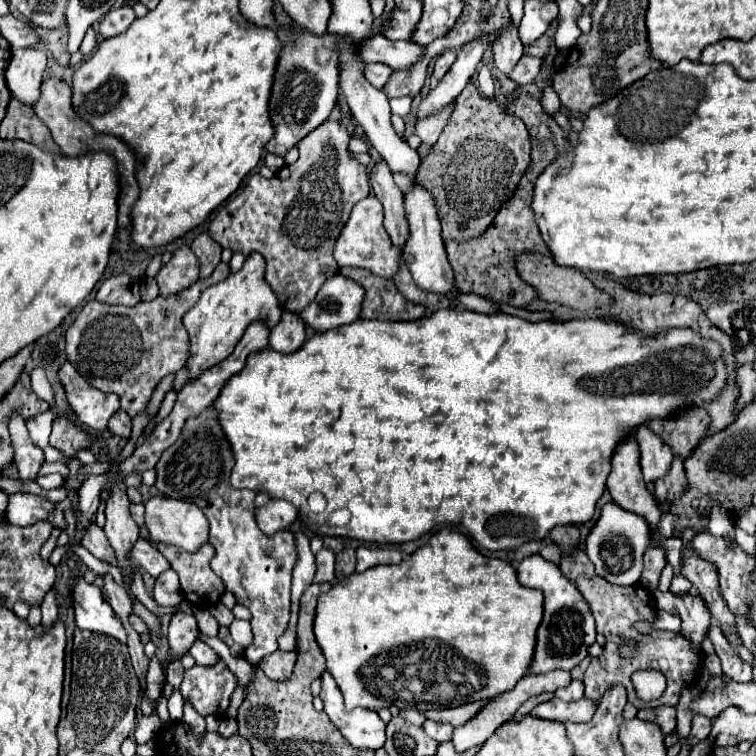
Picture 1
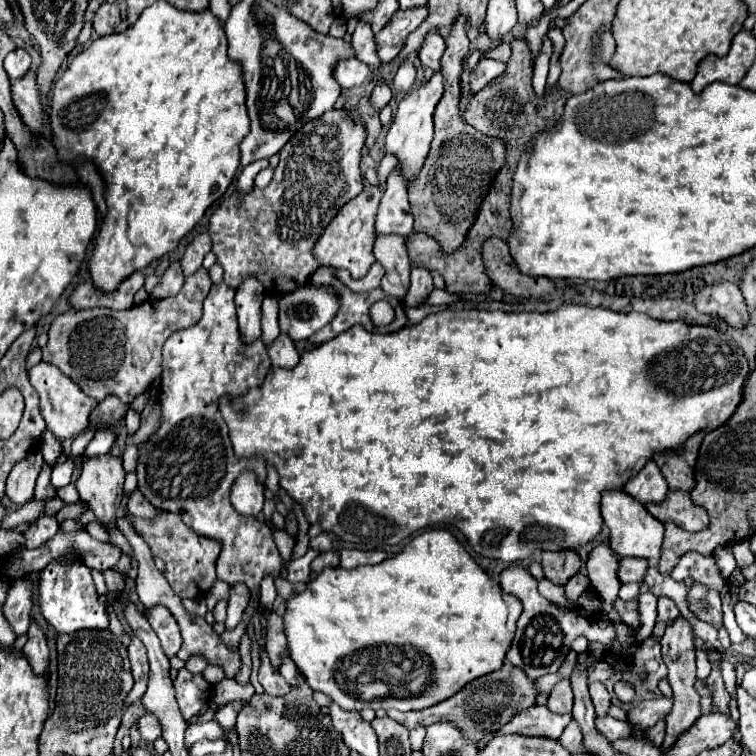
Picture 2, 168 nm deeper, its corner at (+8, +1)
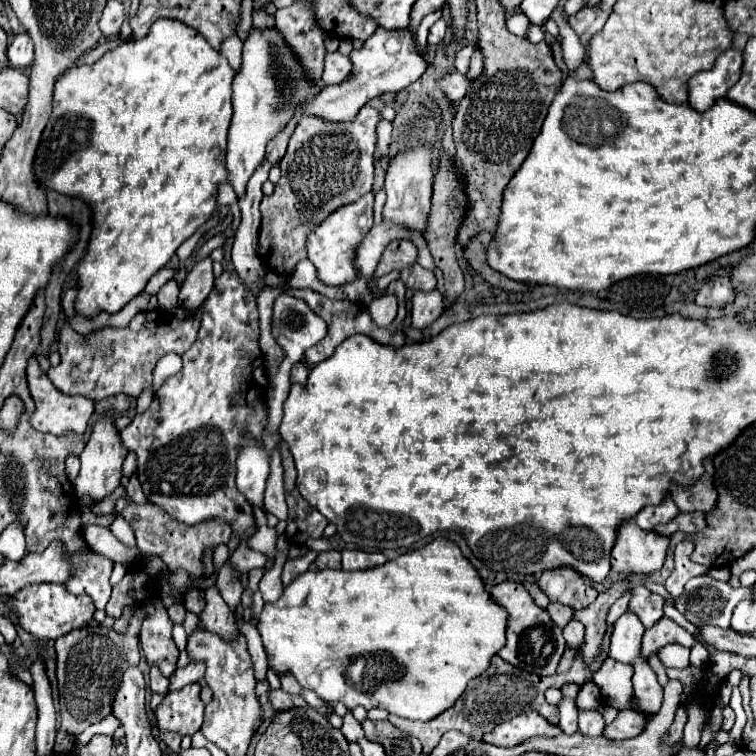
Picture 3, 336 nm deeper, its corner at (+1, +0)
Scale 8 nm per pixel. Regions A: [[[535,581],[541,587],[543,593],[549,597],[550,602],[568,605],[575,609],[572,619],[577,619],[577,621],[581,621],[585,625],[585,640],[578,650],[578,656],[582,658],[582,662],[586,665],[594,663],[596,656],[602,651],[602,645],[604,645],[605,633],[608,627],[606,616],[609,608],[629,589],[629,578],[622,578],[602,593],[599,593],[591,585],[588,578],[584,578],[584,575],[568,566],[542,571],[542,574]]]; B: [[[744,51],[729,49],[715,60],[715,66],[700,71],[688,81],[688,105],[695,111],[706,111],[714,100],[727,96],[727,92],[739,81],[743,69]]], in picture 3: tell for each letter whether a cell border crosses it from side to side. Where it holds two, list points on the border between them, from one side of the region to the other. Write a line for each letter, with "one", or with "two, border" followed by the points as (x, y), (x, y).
A: two, border (599, 593), (593, 602), (581, 609), (575, 610)
B: one

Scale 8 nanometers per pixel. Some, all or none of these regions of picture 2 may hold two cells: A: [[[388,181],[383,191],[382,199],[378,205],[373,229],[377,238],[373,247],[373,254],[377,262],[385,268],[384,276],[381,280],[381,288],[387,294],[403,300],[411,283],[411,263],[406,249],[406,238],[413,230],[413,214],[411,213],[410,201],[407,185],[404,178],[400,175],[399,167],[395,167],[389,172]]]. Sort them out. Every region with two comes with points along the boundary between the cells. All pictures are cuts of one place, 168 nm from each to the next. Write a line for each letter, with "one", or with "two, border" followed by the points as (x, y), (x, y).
A: two, border (377, 237), (396, 233), (405, 238)

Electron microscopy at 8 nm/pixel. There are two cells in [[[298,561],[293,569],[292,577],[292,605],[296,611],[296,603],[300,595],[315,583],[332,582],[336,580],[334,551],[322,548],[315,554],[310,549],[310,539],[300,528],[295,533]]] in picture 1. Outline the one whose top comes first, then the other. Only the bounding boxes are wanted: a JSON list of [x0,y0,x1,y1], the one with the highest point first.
[[292,528,317,611],[314,548,337,584]]

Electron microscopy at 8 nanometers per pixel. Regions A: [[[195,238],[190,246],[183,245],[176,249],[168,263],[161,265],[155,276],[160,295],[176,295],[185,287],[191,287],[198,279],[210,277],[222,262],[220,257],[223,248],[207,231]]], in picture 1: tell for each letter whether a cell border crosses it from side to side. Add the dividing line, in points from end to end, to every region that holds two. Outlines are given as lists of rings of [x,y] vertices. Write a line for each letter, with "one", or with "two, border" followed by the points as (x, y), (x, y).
A: two, border (190, 246), (198, 262), (199, 278)

